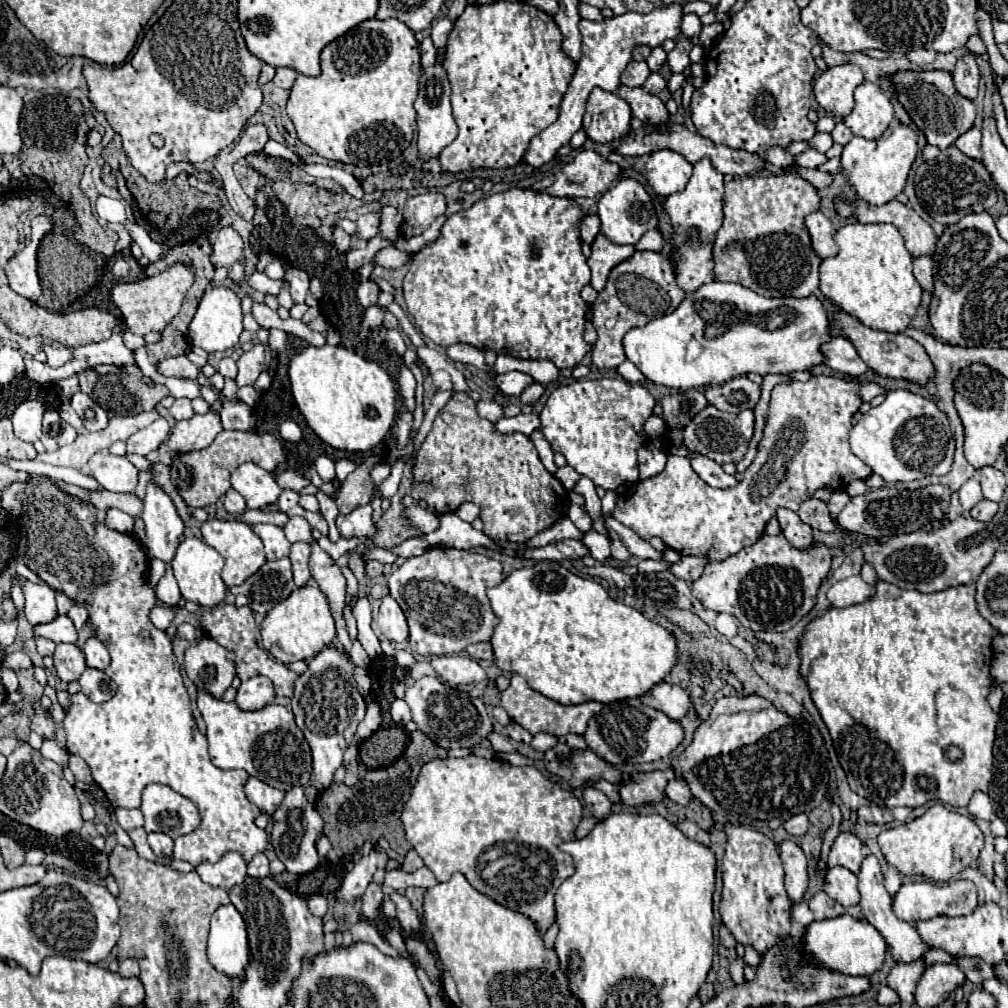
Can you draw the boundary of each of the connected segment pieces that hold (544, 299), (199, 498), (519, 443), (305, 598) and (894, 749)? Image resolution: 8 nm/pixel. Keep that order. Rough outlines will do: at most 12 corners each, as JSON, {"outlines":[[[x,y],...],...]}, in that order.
{"outlines":[[[529,188],[451,214],[407,310],[439,346],[575,368],[583,210]],[[221,430],[209,448],[173,458],[171,480],[191,508],[215,504],[239,464],[273,472],[275,436]],[[457,392],[417,450],[411,496],[481,506],[483,532],[527,542],[569,492],[531,438]],[[297,588],[261,624],[283,664],[333,644],[335,620],[319,588]],[[879,580],[799,638],[865,798],[967,806],[999,716],[975,586]]]}

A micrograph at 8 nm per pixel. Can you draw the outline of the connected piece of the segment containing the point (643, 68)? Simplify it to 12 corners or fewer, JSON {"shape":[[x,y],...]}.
{"shape":[[629,62],[621,84],[643,86],[651,70],[647,62]]}

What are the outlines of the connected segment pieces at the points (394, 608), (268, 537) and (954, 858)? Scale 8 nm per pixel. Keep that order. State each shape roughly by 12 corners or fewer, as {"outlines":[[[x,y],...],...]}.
{"outlines":[[[391,596],[381,602],[379,628],[391,642],[409,638],[405,614]],[[257,524],[253,532],[265,544],[267,560],[289,554],[283,528]],[[941,802],[879,834],[901,874],[947,882],[979,856],[983,832]]]}

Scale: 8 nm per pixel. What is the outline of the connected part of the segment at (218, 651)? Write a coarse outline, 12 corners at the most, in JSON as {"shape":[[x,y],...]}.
{"shape":[[205,636],[183,666],[199,690],[221,698],[235,678],[229,650]]}

